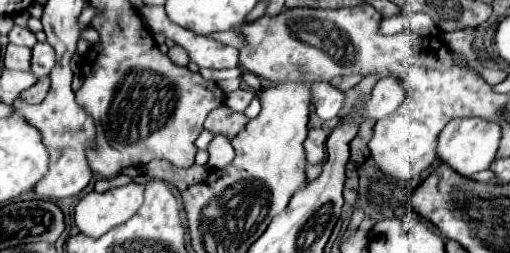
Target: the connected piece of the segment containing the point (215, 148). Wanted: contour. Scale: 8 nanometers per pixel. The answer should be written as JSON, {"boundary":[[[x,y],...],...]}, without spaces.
{"boundary":[[[215,135],[213,141],[209,143],[207,151],[209,151],[207,165],[217,167],[217,169],[221,169],[223,165],[229,165],[229,161],[233,161],[233,157],[235,157],[231,139],[227,135]]]}

